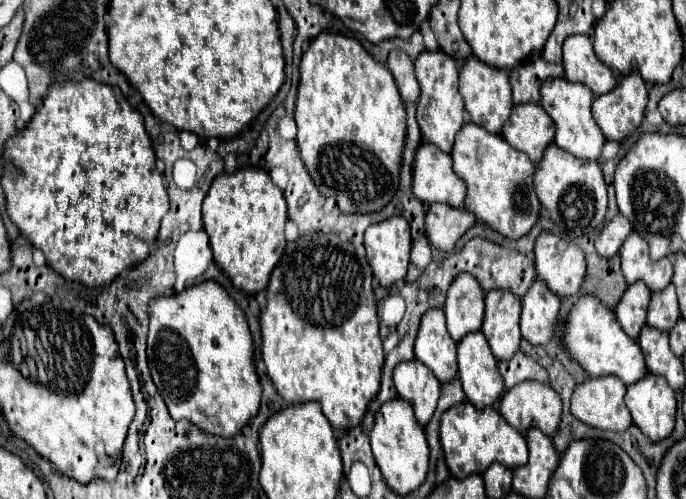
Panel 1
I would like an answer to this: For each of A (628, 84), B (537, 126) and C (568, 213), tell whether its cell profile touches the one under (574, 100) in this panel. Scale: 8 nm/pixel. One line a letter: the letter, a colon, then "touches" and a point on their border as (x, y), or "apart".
A: touches (595, 121)
B: touches (550, 117)
C: touches (572, 154)

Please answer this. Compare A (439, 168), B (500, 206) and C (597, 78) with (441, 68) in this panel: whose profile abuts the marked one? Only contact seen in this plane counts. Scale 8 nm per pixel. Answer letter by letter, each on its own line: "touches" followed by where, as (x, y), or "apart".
A: touches (436, 145)
B: touches (456, 134)
C: apart

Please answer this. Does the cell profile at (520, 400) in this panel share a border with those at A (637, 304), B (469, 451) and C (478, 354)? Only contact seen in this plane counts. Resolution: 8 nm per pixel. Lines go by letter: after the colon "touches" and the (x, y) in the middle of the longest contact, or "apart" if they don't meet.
A: apart
B: touches (509, 423)
C: touches (500, 398)

